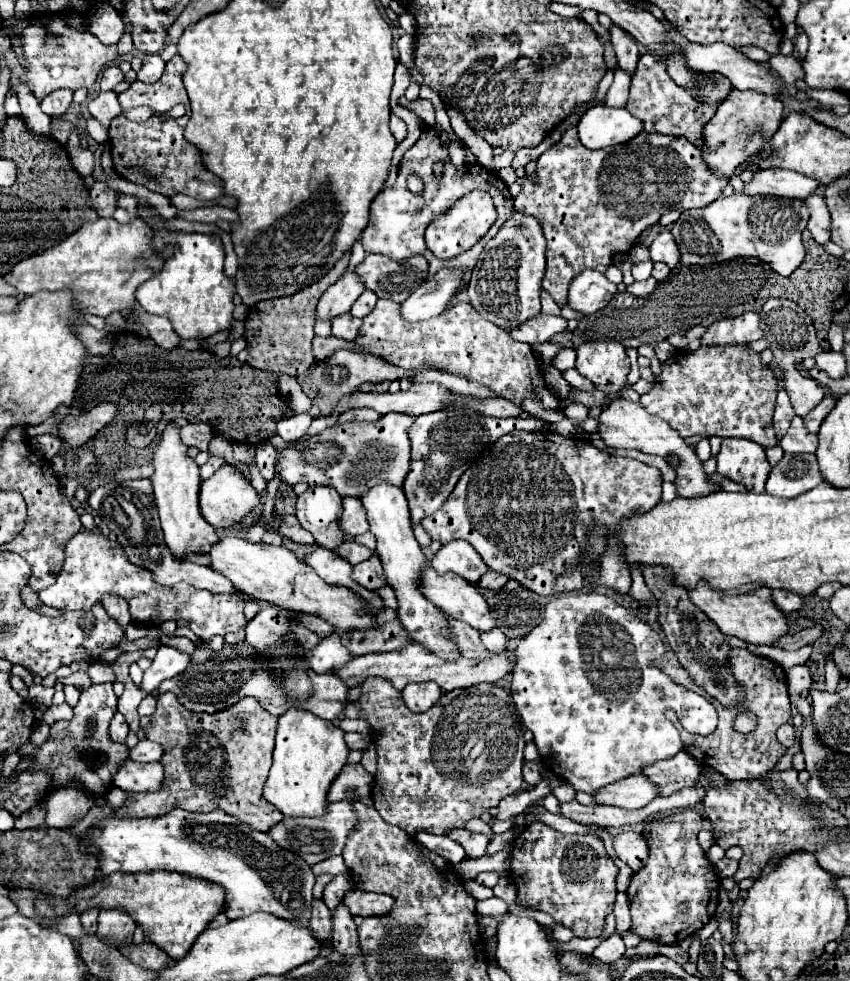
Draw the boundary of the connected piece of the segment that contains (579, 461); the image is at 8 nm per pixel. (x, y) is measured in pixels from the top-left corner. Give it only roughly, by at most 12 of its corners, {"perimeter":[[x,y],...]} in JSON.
{"perimeter":[[512,432],[462,474],[432,540],[542,596],[628,594],[596,524],[660,502],[658,468]]}

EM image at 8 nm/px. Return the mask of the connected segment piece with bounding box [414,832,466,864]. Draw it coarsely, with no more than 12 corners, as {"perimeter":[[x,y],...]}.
{"perimeter":[[418,832],[420,844],[434,848],[440,856],[458,864],[466,858],[464,848],[456,842]]}

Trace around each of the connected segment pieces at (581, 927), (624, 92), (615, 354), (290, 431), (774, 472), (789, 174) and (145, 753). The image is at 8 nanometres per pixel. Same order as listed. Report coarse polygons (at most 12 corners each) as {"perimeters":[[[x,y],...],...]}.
{"perimeters":[[[532,822],[510,844],[518,900],[602,934],[618,866],[596,836]],[[618,68],[606,104],[624,106],[632,74]],[[620,342],[576,348],[576,370],[616,394],[630,362]],[[308,412],[278,420],[276,432],[286,442],[300,440],[312,424]],[[784,454],[766,492],[796,498],[822,482],[816,454]],[[756,170],[744,194],[808,198],[820,188],[812,176]],[[152,740],[130,748],[130,760],[158,762],[164,748]]]}

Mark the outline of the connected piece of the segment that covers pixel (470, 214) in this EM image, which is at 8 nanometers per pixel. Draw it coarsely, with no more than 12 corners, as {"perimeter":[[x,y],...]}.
{"perimeter":[[488,192],[462,196],[426,228],[448,258],[472,248],[497,212]]}

